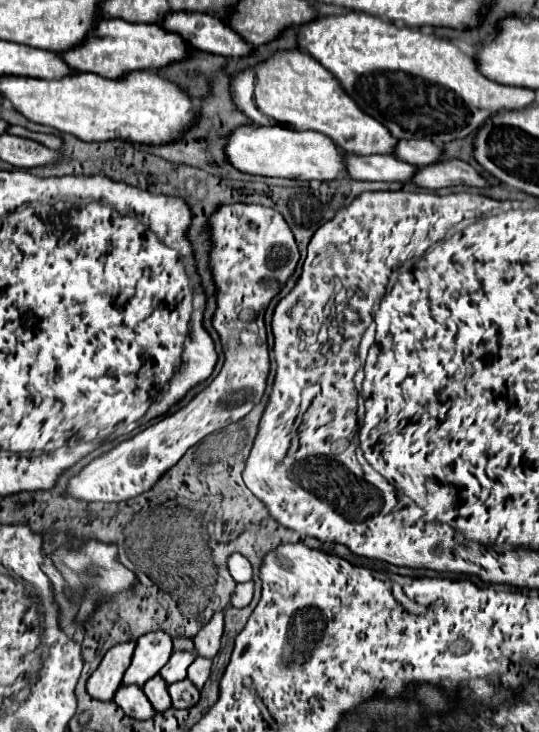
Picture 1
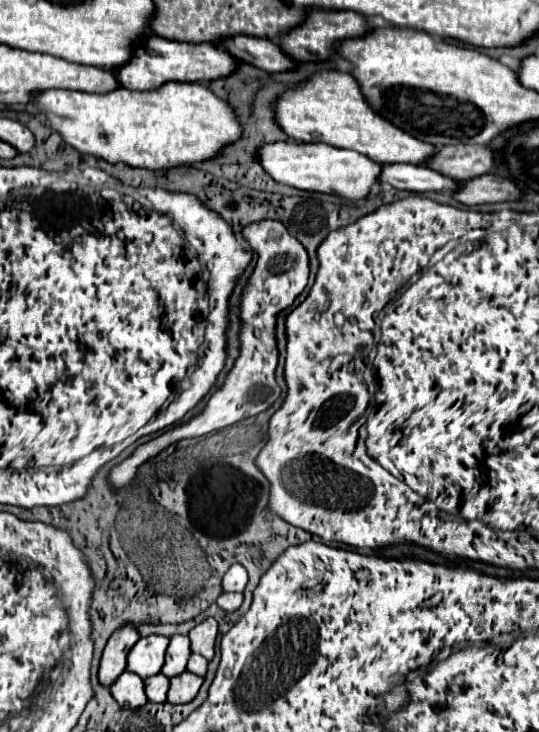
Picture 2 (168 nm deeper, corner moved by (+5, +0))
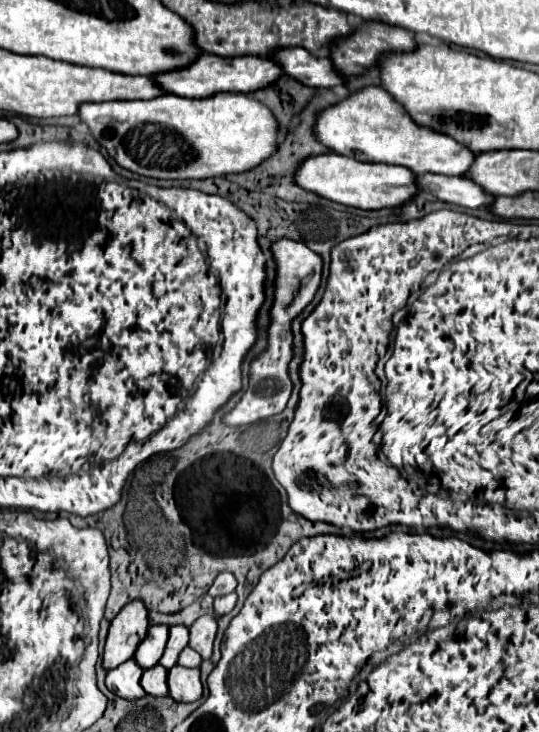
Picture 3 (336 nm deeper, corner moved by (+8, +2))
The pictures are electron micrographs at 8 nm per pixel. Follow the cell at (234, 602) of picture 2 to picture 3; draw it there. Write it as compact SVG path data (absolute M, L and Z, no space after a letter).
M230 592L230 594L216 596L216 598L214 598L214 612L216 612L218 616L228 614L234 606L236 606L236 592Z

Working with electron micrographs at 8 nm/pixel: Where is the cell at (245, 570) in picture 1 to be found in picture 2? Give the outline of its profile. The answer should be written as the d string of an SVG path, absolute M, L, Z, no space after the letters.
M233 564L223 576L223 592L243 592L247 586L247 570L241 564Z

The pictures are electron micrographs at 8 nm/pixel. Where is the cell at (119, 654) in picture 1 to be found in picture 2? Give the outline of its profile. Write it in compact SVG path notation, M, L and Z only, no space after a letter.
M127 624L121 630L113 632L113 636L109 638L103 656L101 656L101 664L99 664L99 684L101 686L111 686L125 670L125 660L129 650L133 648L133 644L139 640L139 634L135 630L135 626Z

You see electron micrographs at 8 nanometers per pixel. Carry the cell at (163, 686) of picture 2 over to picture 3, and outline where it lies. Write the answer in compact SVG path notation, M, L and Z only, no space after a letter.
M156 664L148 670L144 670L140 684L146 690L146 694L150 694L150 696L166 696L168 694L166 676L168 676L168 670L164 666Z

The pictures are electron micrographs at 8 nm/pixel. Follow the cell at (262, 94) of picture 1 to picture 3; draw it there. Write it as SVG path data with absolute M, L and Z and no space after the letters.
M364 88L352 98L338 102L324 110L314 126L318 140L332 152L350 156L362 162L384 162L400 164L416 174L446 174L446 176L466 176L476 154L454 138L446 134L434 134L426 126L418 126L390 94L382 88Z

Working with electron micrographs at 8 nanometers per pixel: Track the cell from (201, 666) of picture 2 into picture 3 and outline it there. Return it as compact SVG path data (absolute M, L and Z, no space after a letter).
M186 646L186 648L182 650L182 654L178 656L178 664L188 666L188 668L198 668L200 662L202 662L202 660L200 660L200 654L194 652L190 646Z

